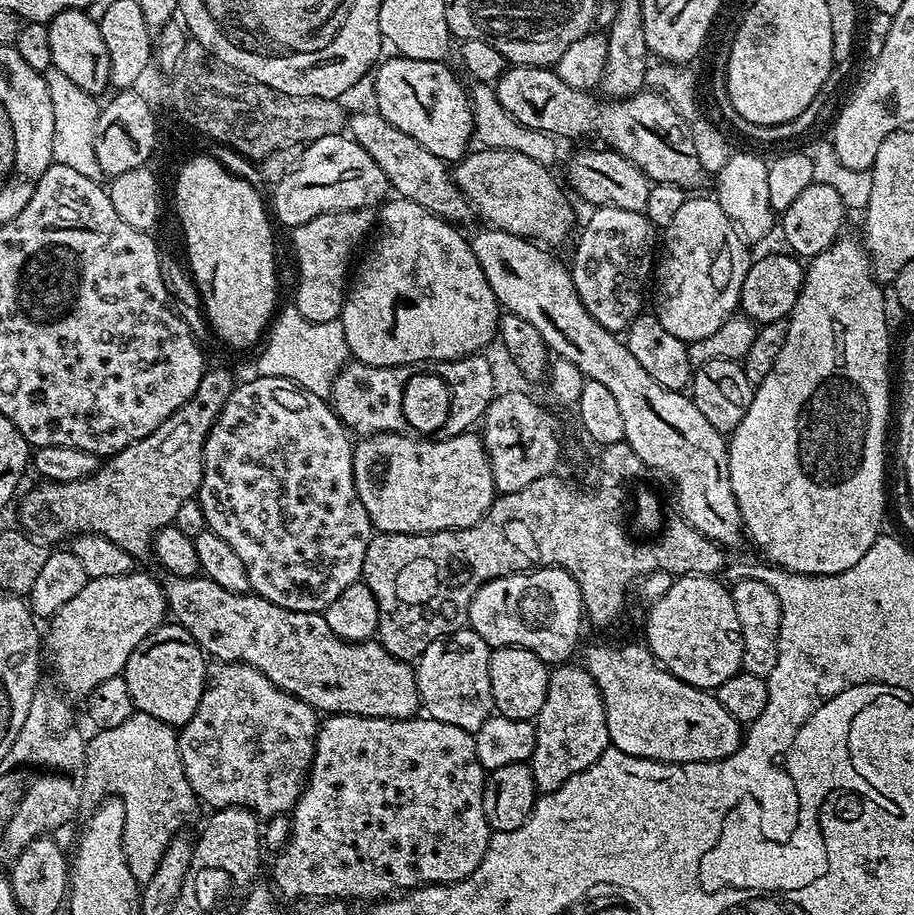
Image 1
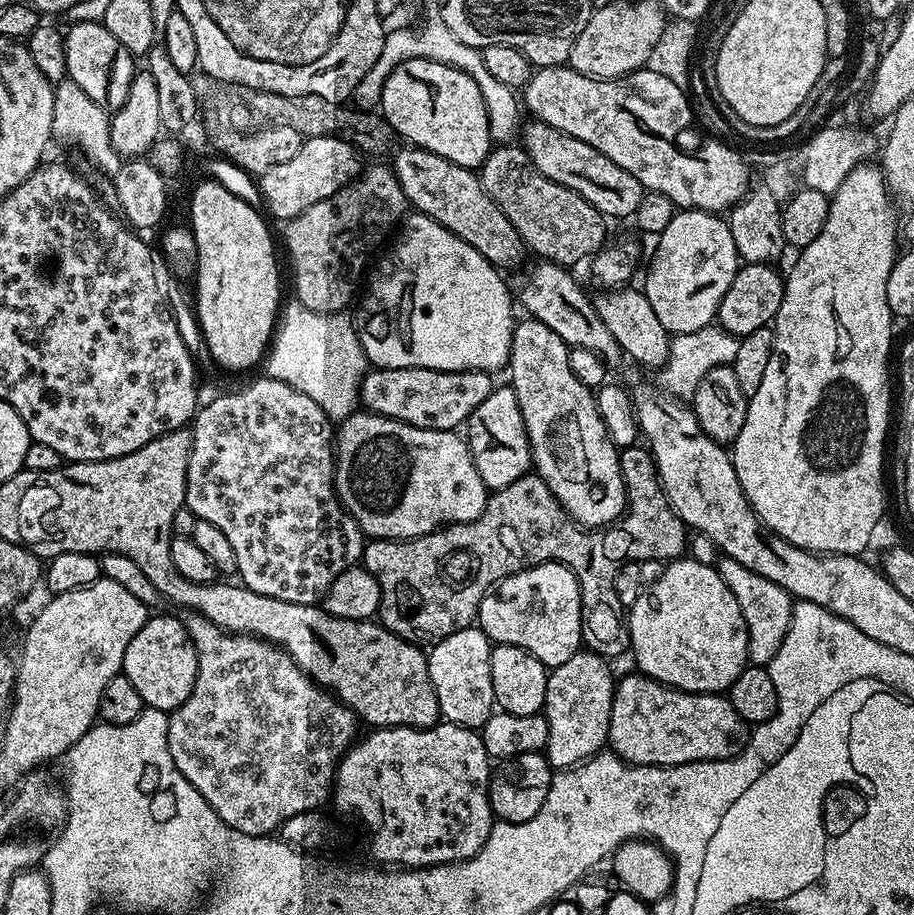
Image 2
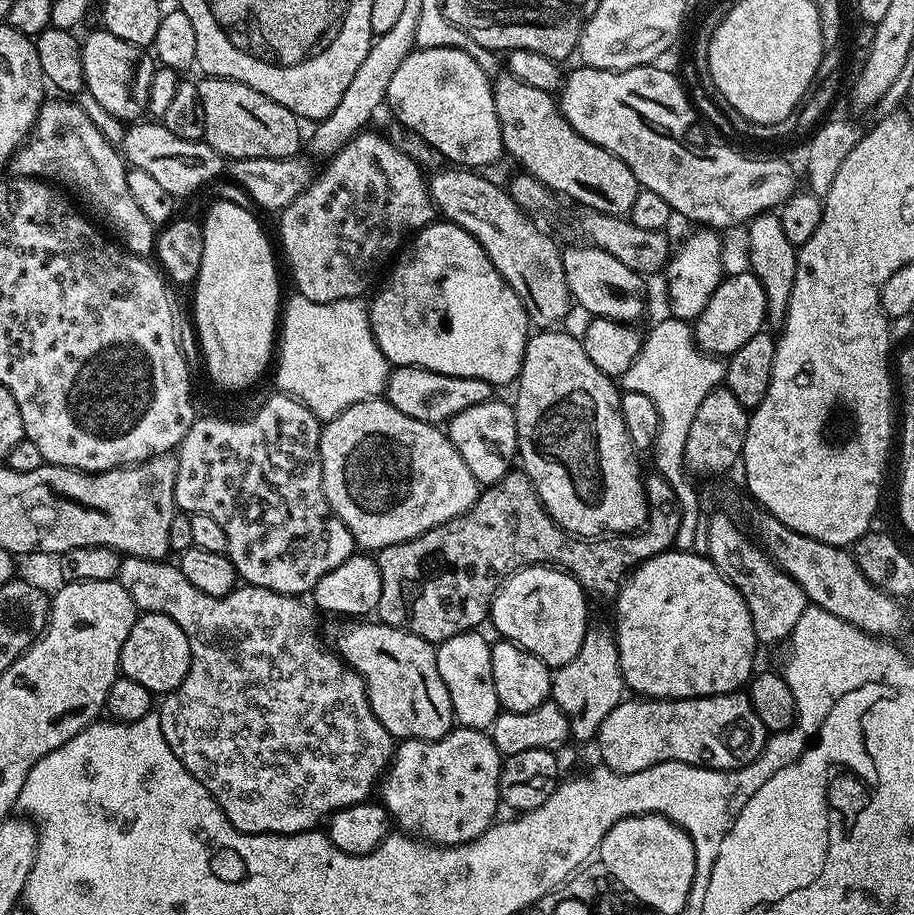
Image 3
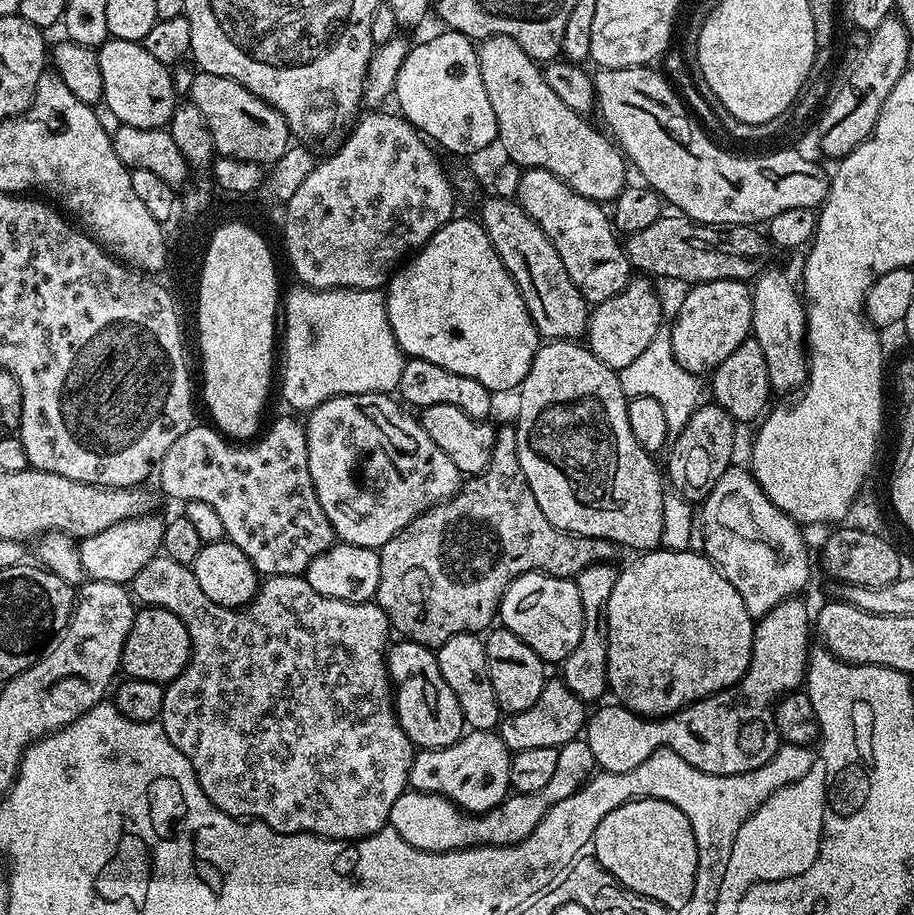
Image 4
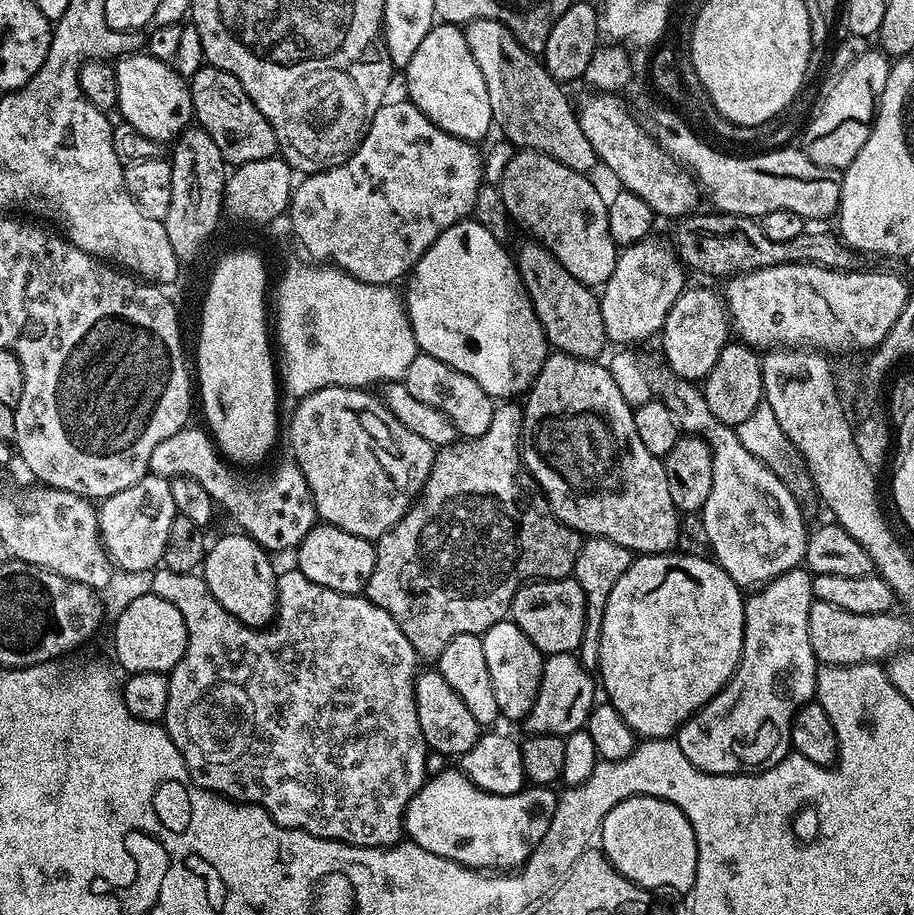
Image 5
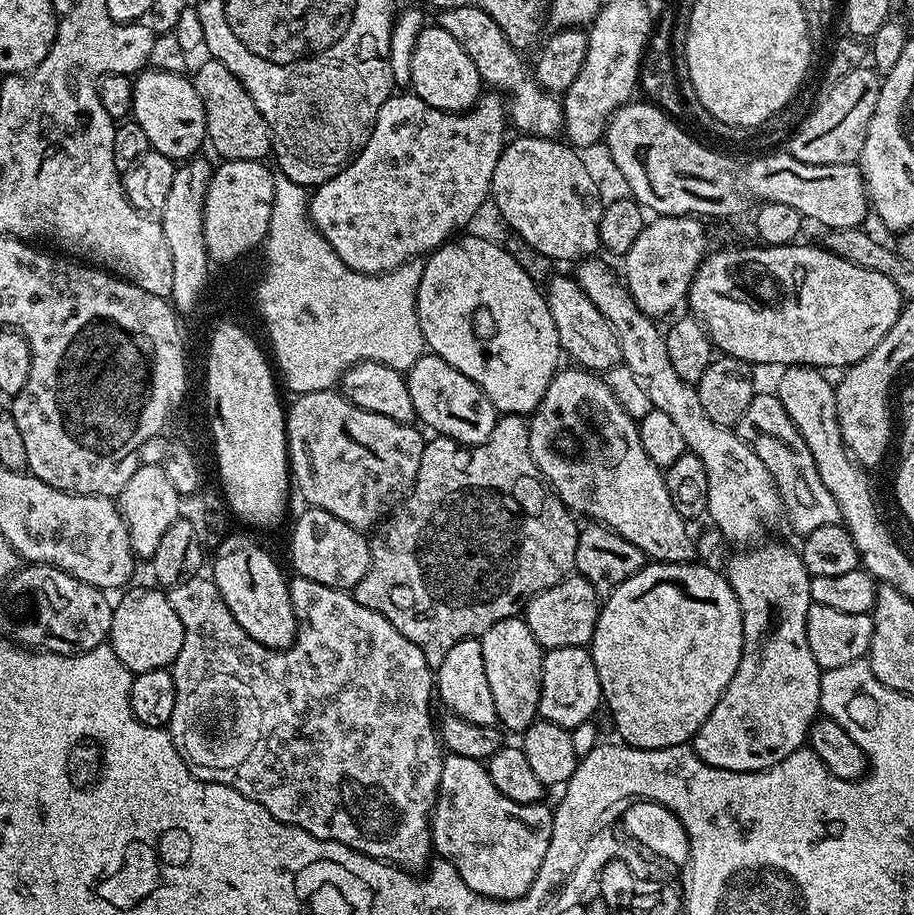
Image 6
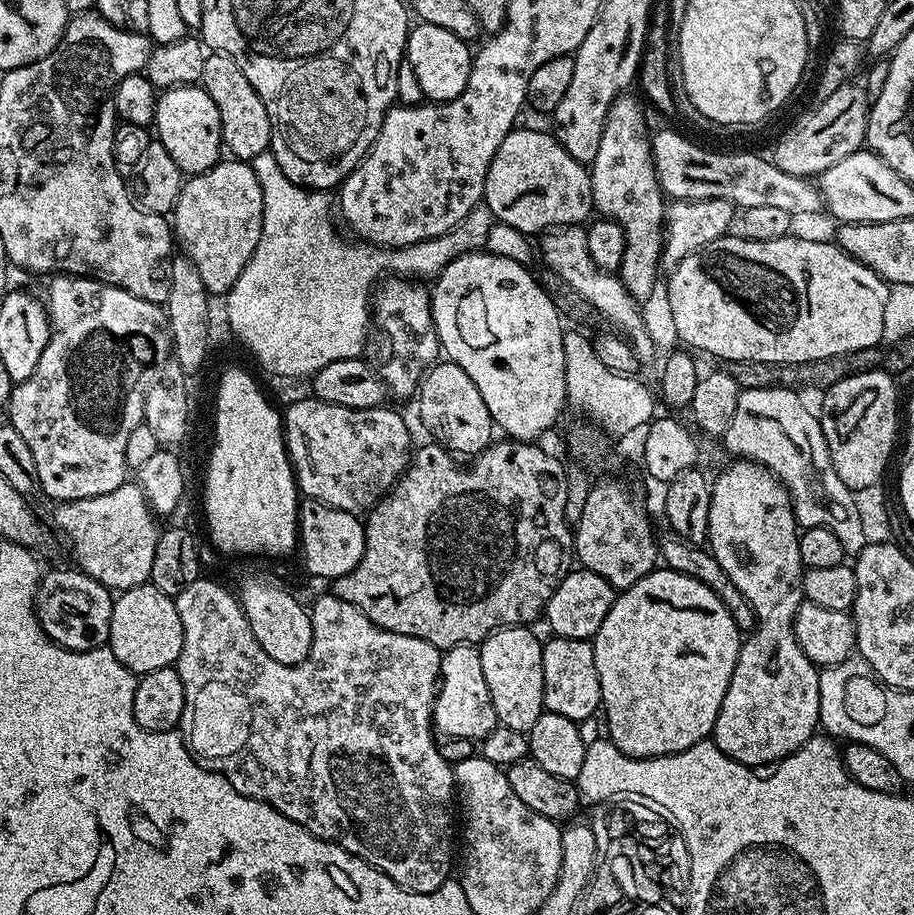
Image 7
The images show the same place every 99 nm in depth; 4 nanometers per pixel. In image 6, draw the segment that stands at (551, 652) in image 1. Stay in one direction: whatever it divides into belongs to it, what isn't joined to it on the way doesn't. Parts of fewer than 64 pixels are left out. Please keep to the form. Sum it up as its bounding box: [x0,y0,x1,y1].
[522,574,602,650]

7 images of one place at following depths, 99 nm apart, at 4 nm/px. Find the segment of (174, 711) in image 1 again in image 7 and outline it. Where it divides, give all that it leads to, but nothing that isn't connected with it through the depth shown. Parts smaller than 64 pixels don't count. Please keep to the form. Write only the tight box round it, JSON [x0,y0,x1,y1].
[107,582,182,674]

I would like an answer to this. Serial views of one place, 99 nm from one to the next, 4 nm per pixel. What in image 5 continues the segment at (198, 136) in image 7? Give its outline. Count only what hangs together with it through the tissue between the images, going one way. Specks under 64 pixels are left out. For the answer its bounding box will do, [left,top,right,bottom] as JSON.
[115,52,194,142]

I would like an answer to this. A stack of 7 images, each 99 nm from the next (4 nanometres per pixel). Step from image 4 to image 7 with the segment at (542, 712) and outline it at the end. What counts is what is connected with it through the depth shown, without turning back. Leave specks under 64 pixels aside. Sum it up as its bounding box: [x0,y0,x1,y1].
[542,636,601,721]

